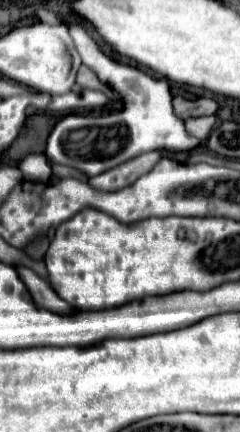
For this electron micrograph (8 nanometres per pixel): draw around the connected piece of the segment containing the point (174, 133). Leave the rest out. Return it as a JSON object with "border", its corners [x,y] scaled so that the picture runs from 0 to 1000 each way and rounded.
{"border":[[[300,51],[292,79],[300,79],[308,106],[342,134],[342,148],[358,148],[429,194],[508,218],[517,255],[438,269],[313,262],[258,273],[200,315],[192,361],[183,356],[117,356],[83,375],[75,389],[92,394],[100,417],[200,421],[200,412],[217,407],[217,389],[208,389],[200,370],[225,380],[267,380],[267,384],[342,394],[367,412],[383,412],[400,403],[425,403],[458,389],[483,389],[483,384],[600,356],[600,352],[633,352],[633,347],[783,350],[833,333],[833,324],[800,317],[800,310],[783,310],[767,282],[750,273],[733,273],[717,245],[721,222],[692,185],[633,181],[608,167],[592,167],[542,148],[508,148],[508,144],[450,134],[342,56]]]}

